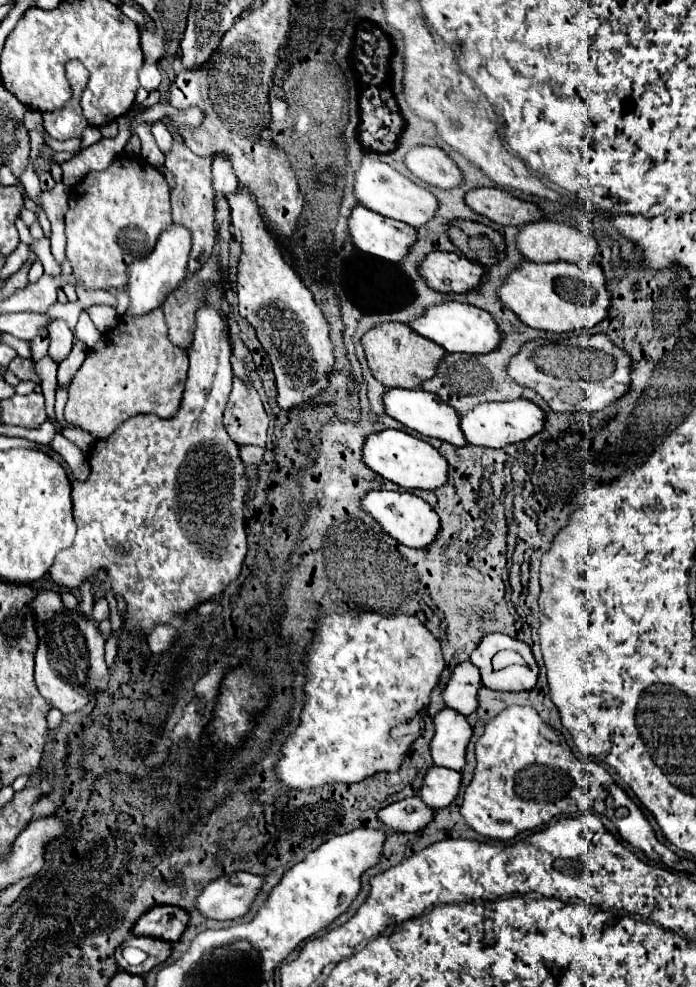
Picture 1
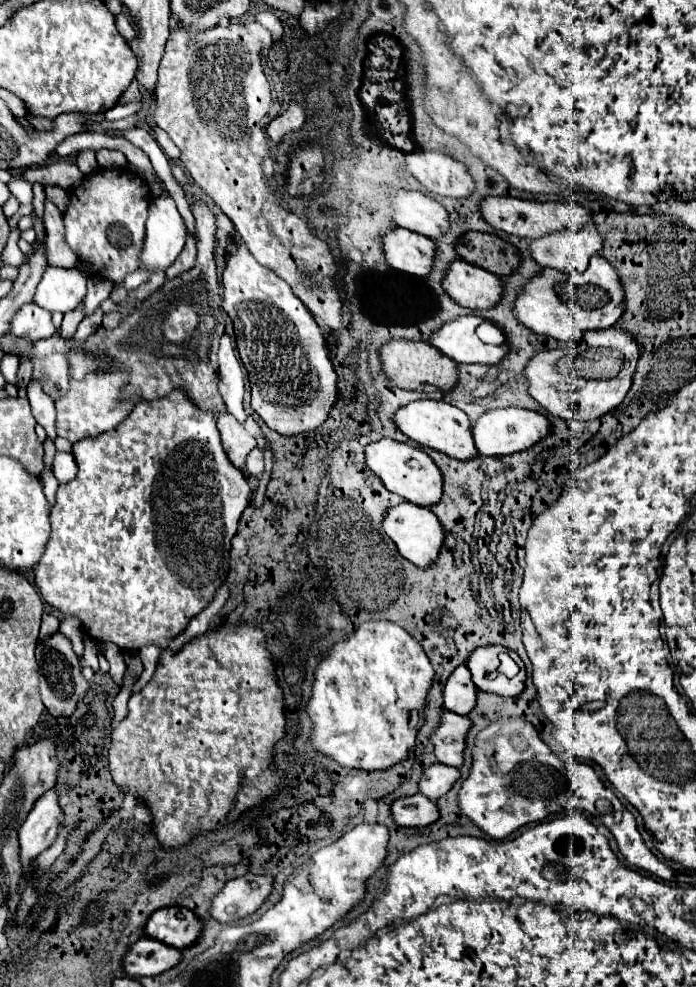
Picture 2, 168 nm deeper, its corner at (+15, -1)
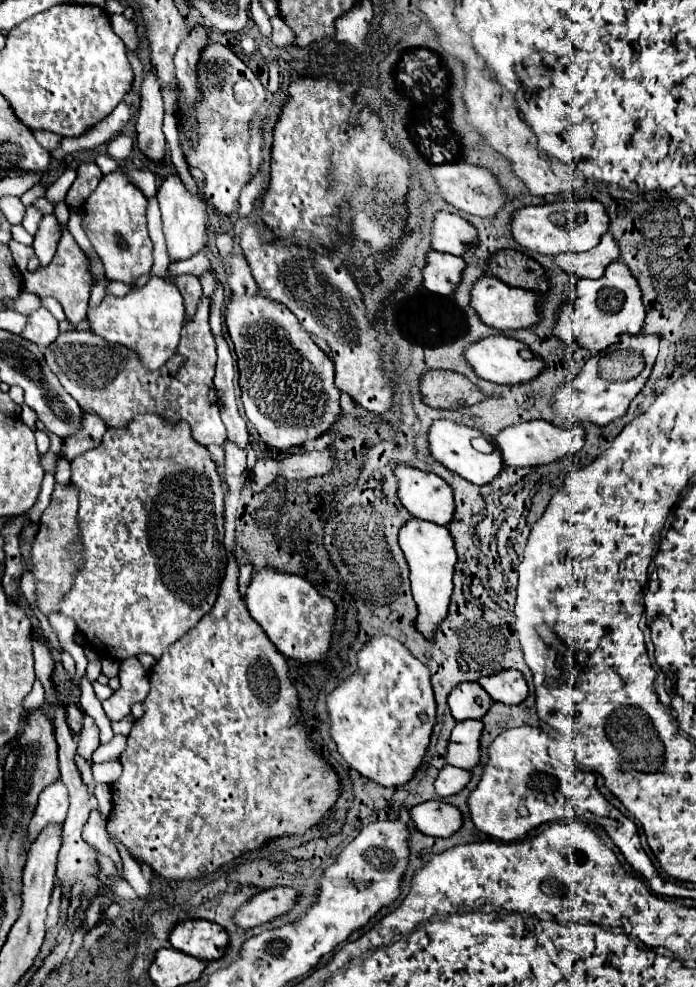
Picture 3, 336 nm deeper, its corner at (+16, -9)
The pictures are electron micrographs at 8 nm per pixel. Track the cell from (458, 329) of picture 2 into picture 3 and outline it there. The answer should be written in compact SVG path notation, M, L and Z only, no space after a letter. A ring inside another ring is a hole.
M488 336L488 338L468 346L466 358L480 378L490 380L494 384L524 384L524 382L530 382L536 376L540 376L544 366L546 366L544 360L540 356L536 356L526 344L522 344L514 338L506 338L506 336Z

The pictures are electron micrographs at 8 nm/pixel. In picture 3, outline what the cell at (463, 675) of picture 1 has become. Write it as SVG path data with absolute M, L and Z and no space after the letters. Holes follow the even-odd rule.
M462 682L448 696L448 706L456 720L482 718L490 710L492 702L490 694L478 682Z

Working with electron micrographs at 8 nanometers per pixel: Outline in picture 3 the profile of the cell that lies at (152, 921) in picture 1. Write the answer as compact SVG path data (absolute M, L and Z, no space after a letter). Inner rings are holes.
M186 920L170 934L170 944L200 960L220 960L228 948L228 932L208 920Z

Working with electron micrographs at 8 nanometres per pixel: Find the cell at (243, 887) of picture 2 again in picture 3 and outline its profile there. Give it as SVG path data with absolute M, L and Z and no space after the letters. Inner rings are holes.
M278 886L264 890L252 898L252 902L246 902L238 912L236 912L236 924L240 928L256 928L260 924L268 924L284 914L290 912L294 902L298 900L298 892L288 886Z

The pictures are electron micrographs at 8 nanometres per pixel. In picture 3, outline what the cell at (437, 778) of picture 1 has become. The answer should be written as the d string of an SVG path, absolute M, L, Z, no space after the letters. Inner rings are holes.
M444 766L434 782L438 796L452 796L456 792L460 792L466 784L470 782L470 772L456 768L456 766Z

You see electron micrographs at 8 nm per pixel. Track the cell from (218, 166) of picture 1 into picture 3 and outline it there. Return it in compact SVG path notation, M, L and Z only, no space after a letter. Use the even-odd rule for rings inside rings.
M202 298L192 320L184 322L176 354L160 370L144 370L130 360L130 352L112 350L110 342L96 338L90 330L62 332L56 342L44 348L44 356L62 388L82 410L98 414L108 428L126 428L138 414L160 414L168 422L188 422L198 444L224 444L226 428L218 414L216 390L212 384L216 368L216 344L208 324L208 298Z

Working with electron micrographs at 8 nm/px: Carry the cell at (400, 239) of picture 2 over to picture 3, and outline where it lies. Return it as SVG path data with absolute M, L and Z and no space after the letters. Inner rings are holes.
M432 250L424 268L424 286L440 296L450 296L458 290L466 262L460 256Z

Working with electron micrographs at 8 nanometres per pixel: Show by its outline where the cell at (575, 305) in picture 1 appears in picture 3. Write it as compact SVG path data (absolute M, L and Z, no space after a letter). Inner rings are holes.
M612 262L602 278L598 280L578 280L576 298L566 304L560 312L560 320L554 328L554 334L568 342L566 330L570 330L580 346L598 354L612 344L620 342L622 334L638 334L646 322L646 306L642 302L642 292L632 276L630 268L624 262Z

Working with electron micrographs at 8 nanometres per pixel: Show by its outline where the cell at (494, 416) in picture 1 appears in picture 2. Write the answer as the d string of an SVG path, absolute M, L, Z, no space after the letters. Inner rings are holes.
M517 406L487 410L483 416L477 418L475 424L471 424L471 436L481 456L505 456L505 454L521 452L537 444L547 434L549 434L549 420L541 412L533 412Z

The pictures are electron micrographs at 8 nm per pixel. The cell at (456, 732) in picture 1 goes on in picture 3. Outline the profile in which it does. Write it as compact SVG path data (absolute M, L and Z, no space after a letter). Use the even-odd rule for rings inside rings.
M480 720L458 722L452 730L446 762L464 770L472 770L480 762L480 736L484 724Z

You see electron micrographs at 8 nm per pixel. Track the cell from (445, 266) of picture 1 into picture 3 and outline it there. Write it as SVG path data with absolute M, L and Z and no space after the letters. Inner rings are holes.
M484 276L474 284L472 290L472 308L478 310L480 320L496 330L520 330L520 328L532 328L538 320L538 294L532 290L524 290L524 288L512 288L508 284L504 284L498 278L490 278Z

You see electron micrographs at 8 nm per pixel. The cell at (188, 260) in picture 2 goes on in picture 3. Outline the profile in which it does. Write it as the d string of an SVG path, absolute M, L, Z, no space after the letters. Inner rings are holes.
M182 274L182 276L176 276L176 286L184 298L184 306L186 306L186 318L194 318L196 314L196 308L200 304L200 298L202 298L202 286L200 286L200 280L196 276L190 276L190 274Z

